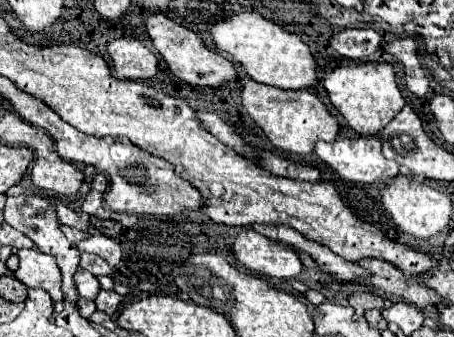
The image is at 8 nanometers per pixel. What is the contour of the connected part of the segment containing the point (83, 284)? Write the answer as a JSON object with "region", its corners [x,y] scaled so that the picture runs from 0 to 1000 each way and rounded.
{"region":[[[174,798],[174,804],[165,810],[165,846],[170,846],[174,875],[187,881],[187,887],[209,887],[209,881],[218,875],[218,864],[222,864],[218,828],[214,828],[205,810],[183,804],[183,798]]]}

